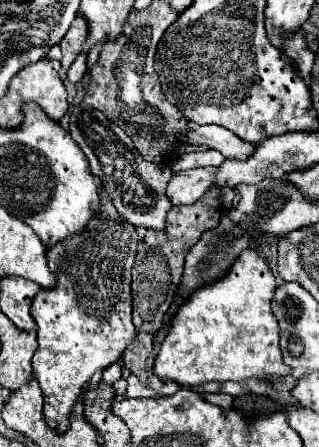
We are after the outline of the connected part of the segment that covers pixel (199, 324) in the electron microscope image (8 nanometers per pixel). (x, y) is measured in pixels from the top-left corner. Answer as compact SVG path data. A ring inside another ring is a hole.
M243 251L239 255L239 263L231 267L231 275L223 279L223 283L215 283L215 287L207 287L207 291L197 291L191 295L187 303L175 313L173 327L169 329L165 341L161 343L161 351L155 359L155 375L161 381L175 381L179 385L199 385L207 381L237 381L245 383L247 379L267 379L271 375L285 377L291 369L281 359L279 349L279 327L275 323L275 315L271 311L271 297L275 293L275 277L269 271L267 259L257 251Z

